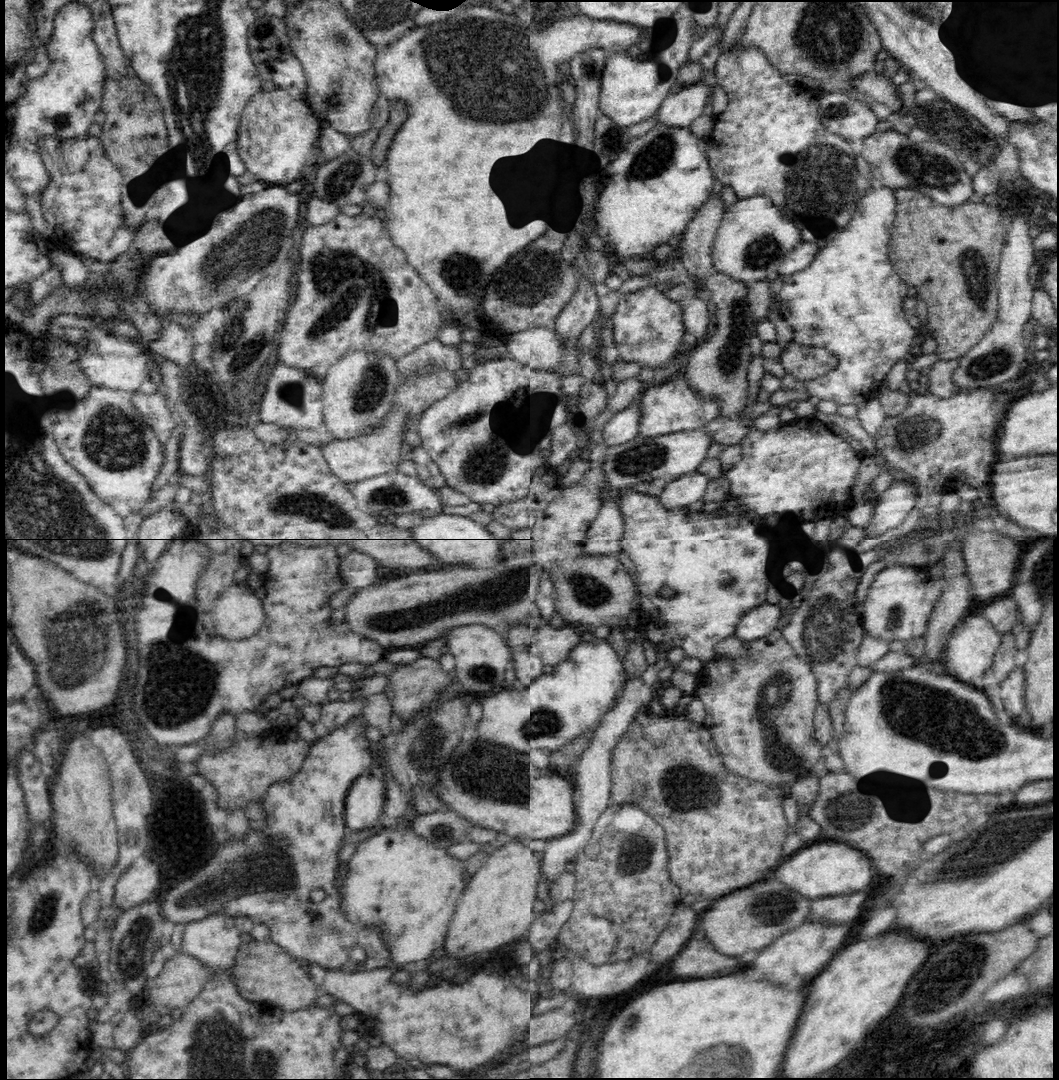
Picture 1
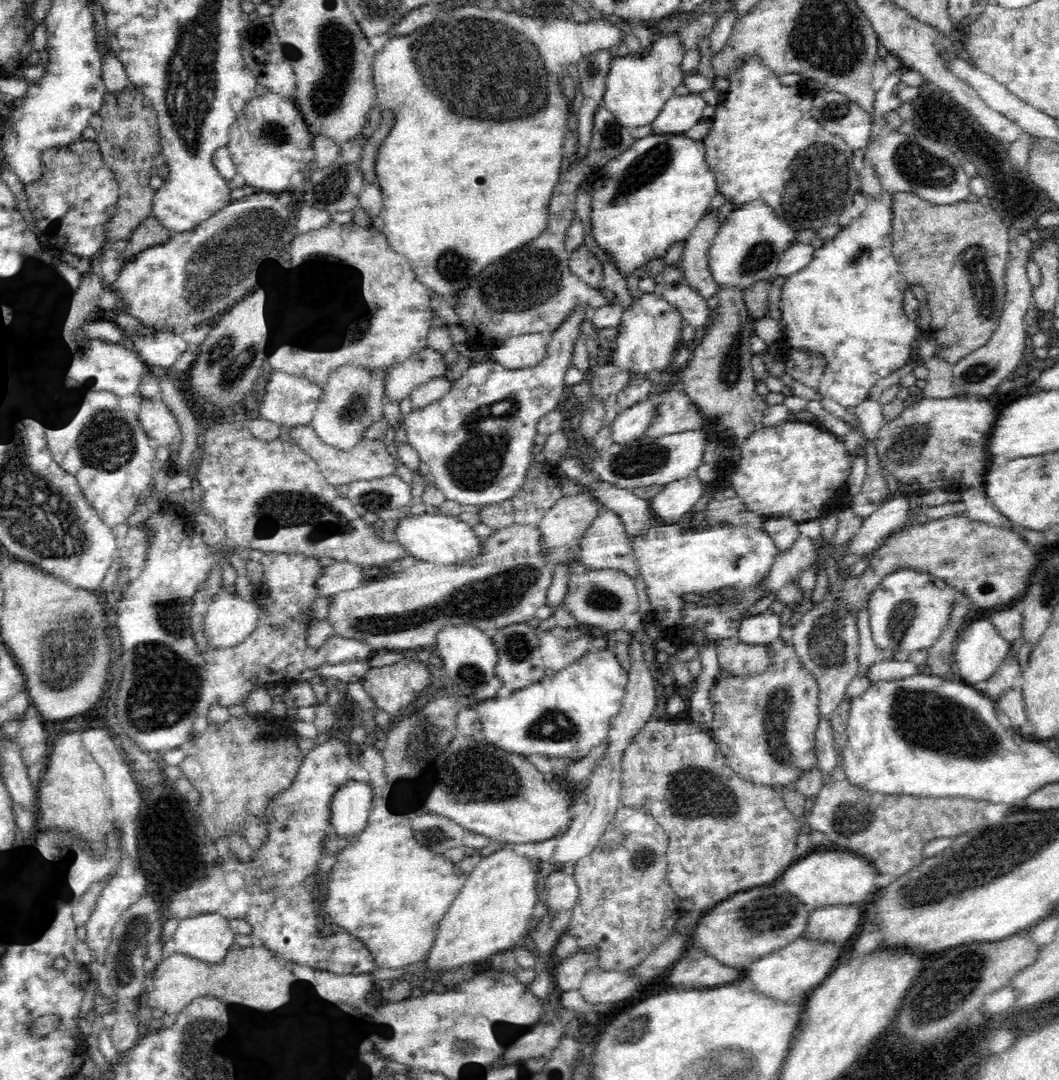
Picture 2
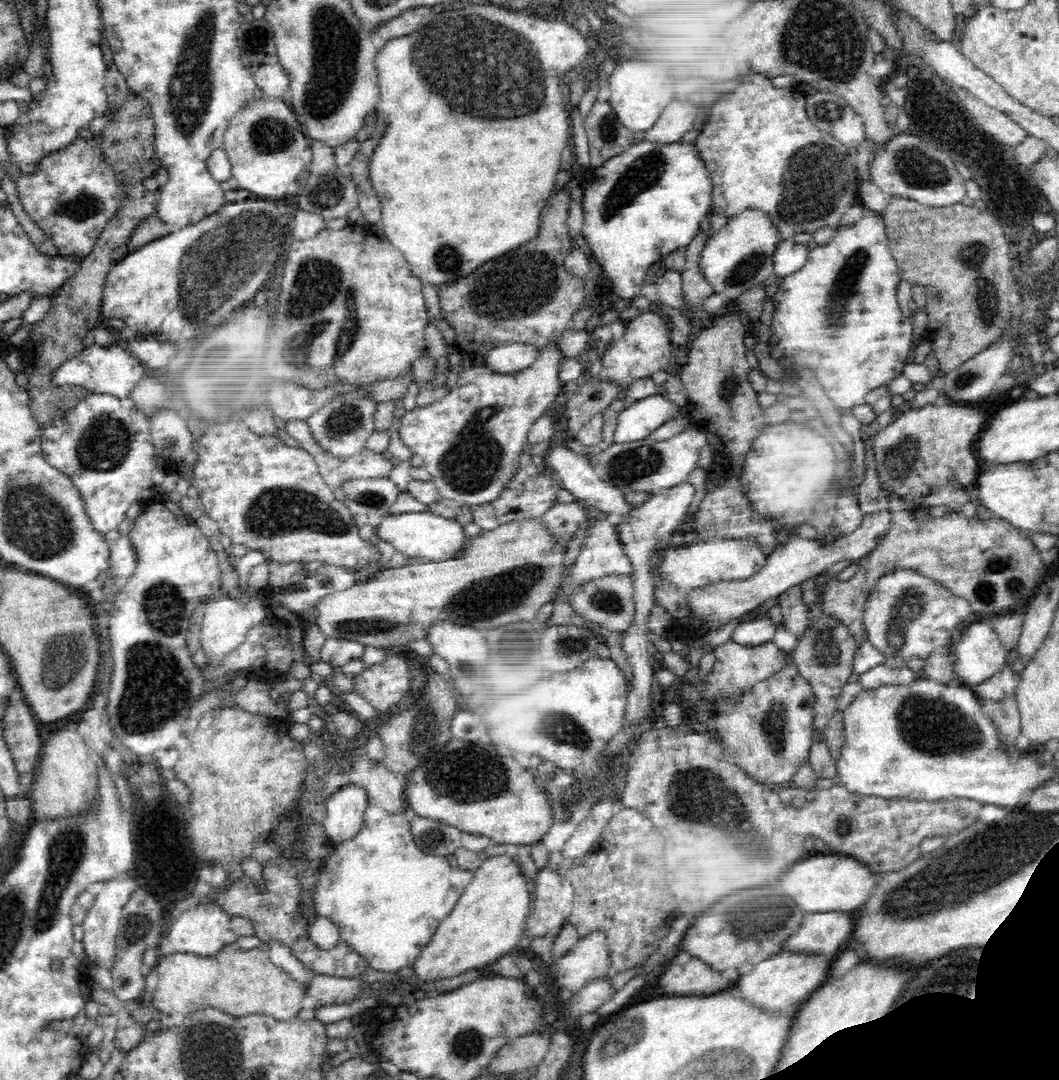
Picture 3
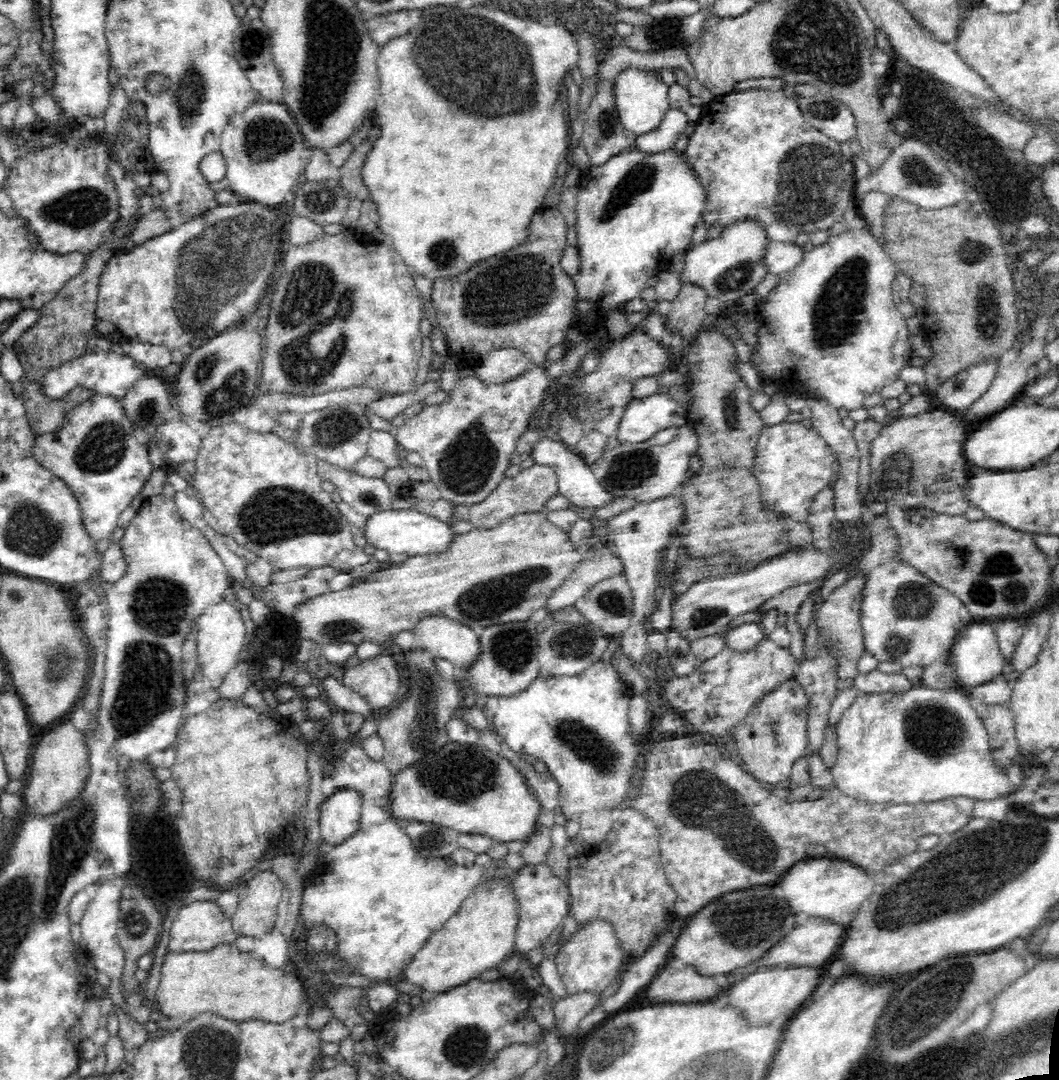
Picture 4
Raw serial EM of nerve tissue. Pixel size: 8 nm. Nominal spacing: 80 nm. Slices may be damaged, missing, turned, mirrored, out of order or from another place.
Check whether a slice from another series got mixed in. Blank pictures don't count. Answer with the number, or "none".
none

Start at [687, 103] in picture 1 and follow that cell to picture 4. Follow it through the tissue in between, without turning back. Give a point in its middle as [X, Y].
[674, 123]

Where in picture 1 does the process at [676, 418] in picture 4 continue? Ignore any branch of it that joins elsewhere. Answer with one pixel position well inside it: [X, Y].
[623, 427]

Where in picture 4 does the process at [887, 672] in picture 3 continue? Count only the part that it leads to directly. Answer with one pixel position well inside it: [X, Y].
[876, 683]

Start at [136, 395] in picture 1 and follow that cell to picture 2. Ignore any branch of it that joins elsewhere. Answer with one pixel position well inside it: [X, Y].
[158, 421]

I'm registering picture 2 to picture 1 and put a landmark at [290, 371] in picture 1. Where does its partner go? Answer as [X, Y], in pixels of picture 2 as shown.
[285, 373]

